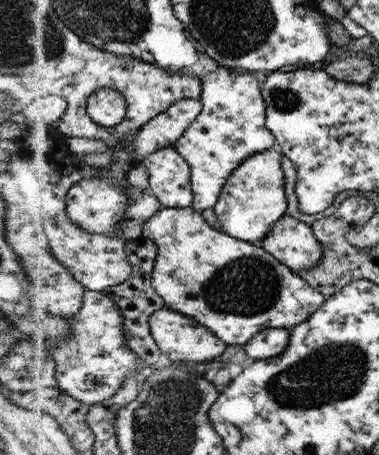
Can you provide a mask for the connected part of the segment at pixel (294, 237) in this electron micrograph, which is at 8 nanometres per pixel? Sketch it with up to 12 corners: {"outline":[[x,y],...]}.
{"outline":[[289,215],[261,245],[298,274],[319,264],[312,226]]}

